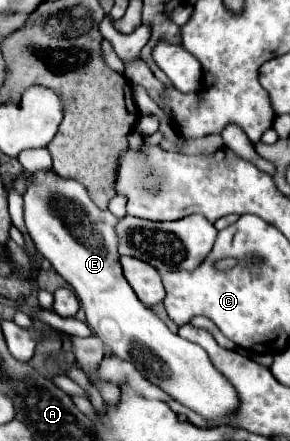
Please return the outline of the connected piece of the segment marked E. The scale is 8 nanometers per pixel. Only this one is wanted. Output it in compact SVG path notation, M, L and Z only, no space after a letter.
M34 173L30 187L24 193L24 221L40 255L46 257L56 269L56 273L60 273L72 285L86 311L88 325L92 325L92 331L102 339L102 343L106 343L112 349L116 357L132 363L144 375L144 379L158 385L166 395L198 413L210 425L222 425L226 417L238 411L240 399L238 393L234 391L234 385L230 385L228 379L210 363L206 351L196 343L190 343L180 335L172 333L154 315L152 309L144 307L138 301L138 297L126 283L118 263L118 251L116 251L118 237L114 233L114 225L118 219L108 209L106 211L98 209L80 183L62 179L56 173Z

